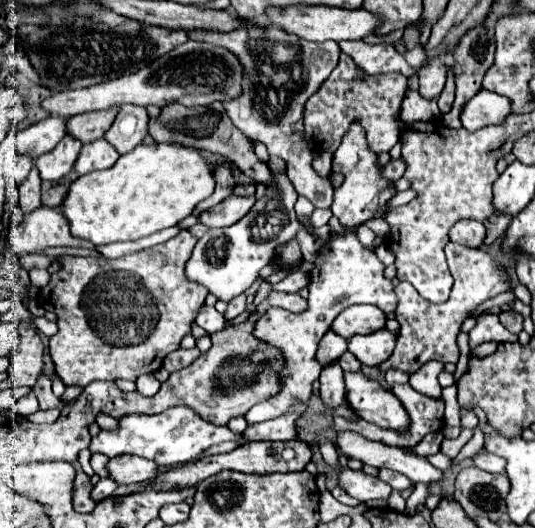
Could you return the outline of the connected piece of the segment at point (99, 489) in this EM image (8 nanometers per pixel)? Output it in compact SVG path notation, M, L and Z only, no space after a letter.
M100 479L96 485L94 485L94 489L92 489L92 499L98 503L98 501L102 501L102 499L106 499L108 495L112 495L114 493L114 489L116 489L116 483L112 481L112 479Z

